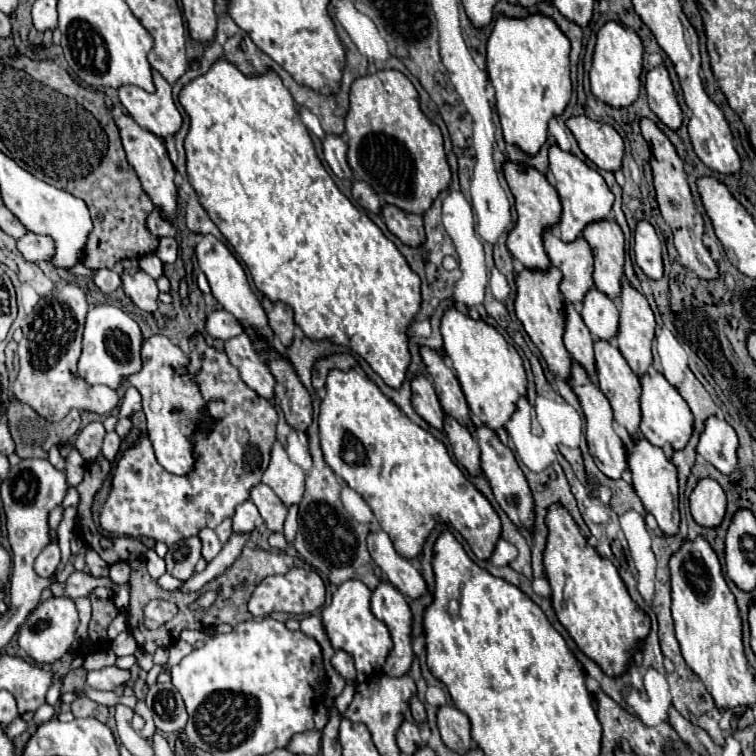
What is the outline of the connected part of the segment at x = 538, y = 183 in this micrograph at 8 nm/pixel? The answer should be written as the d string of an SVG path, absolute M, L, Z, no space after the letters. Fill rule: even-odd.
M513 161L503 163L503 175L509 183L509 189L515 197L515 209L517 209L517 221L513 229L507 233L507 247L515 259L519 259L525 267L529 269L547 269L549 267L549 257L543 249L543 239L541 231L543 227L553 227L559 221L561 215L561 203L555 193L555 187L547 181L543 173L531 167L515 165Z

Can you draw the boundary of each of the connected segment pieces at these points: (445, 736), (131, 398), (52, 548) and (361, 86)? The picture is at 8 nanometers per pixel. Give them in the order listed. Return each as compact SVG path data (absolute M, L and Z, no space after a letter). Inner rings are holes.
M453 705L439 707L437 727L443 743L451 751L463 755L467 753L467 749L471 749L471 723L469 723L469 717L461 713L457 707Z
M129 387L125 391L125 397L123 397L123 403L119 409L119 417L131 417L139 409L141 409L141 395L135 387Z
M51 539L49 545L35 559L35 571L37 571L37 575L41 575L45 579L51 579L55 575L57 567L59 567L59 563L61 563L59 543L57 543L57 539Z
M377 71L351 85L345 141L349 145L347 163L355 179L371 185L385 205L423 215L437 195L451 185L441 129L421 111L419 93L401 71Z

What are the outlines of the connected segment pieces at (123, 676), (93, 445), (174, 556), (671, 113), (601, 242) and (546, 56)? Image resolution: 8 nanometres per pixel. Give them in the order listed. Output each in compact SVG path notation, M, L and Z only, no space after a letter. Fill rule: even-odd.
M103 667L97 671L89 671L87 685L91 685L97 691L115 691L119 687L125 687L131 681L129 669L121 667Z
M93 421L85 429L79 431L77 441L75 441L75 449L83 455L83 459L87 463L95 461L95 457L101 453L103 437L105 437L105 427L101 421Z
M199 537L181 539L179 543L171 545L165 555L167 573L171 573L173 577L177 577L181 581L187 581L195 573L195 565L197 565L199 557L201 557Z
M657 65L647 71L645 77L645 89L647 89L647 101L651 111L671 129L681 127L681 107L675 99L675 91L669 79L669 73L665 65Z
M611 219L595 221L595 225L587 225L587 229L583 229L583 237L591 245L595 257L595 287L615 299L621 293L621 277L625 263L621 227Z
M533 13L533 15L527 15L525 19L509 19L505 15L499 15L487 39L487 71L495 87L497 113L499 113L505 141L519 145L529 155L537 153L547 139L549 119L555 115L561 115L571 97L569 39L557 27L557 23L551 21L551 17L543 17L543 13Z

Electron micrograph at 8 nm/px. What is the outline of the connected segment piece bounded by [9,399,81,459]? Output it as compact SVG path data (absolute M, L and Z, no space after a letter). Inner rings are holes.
M11 401L9 405L9 427L15 439L15 453L25 457L47 457L53 445L67 445L69 439L79 431L79 411L71 411L63 421L47 421L37 415L29 405Z

